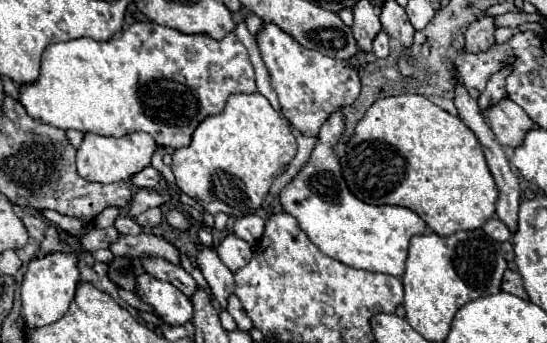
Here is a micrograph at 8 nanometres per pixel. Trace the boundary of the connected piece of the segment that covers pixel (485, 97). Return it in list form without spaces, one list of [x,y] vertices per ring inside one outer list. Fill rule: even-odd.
[[[504,69],[504,71],[496,73],[494,77],[490,77],[486,89],[484,89],[482,95],[478,97],[478,105],[480,105],[482,111],[490,109],[492,105],[500,103],[500,101],[506,97],[506,89],[504,89],[504,79],[506,79],[506,75],[508,75],[508,69]]]

